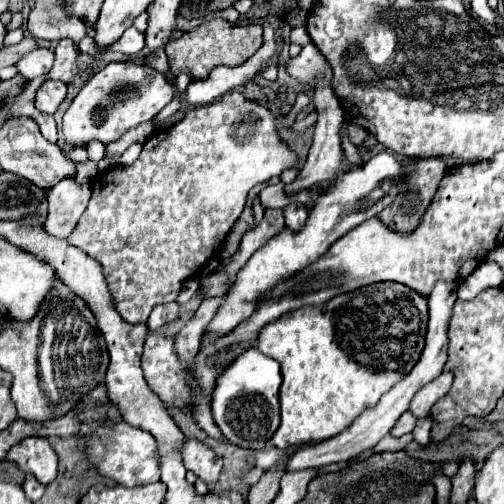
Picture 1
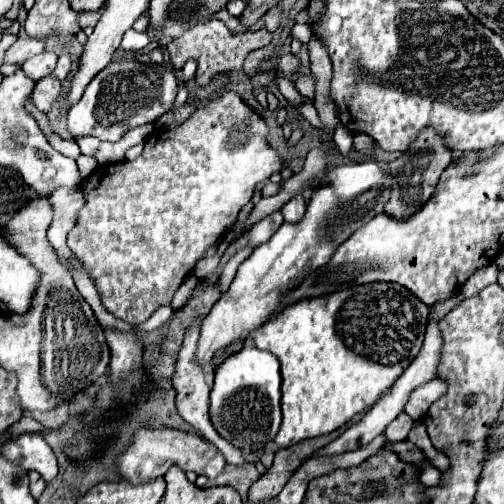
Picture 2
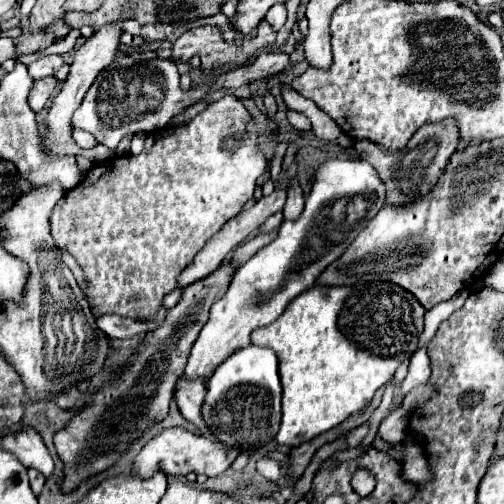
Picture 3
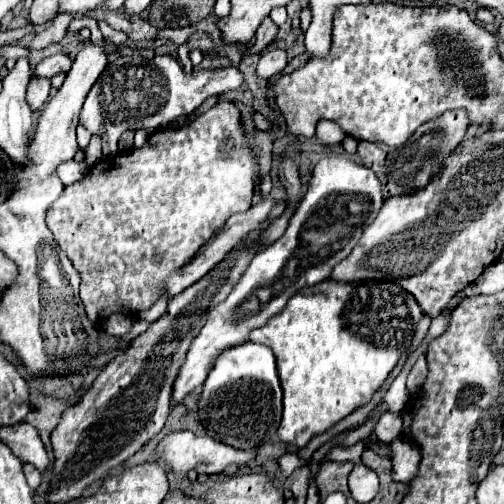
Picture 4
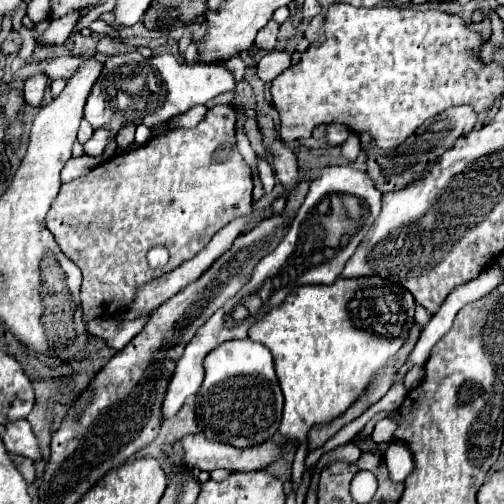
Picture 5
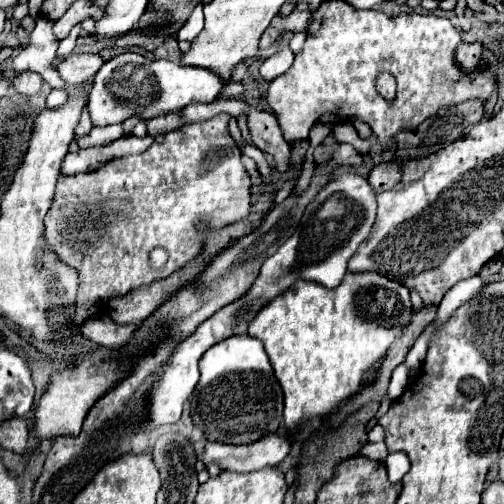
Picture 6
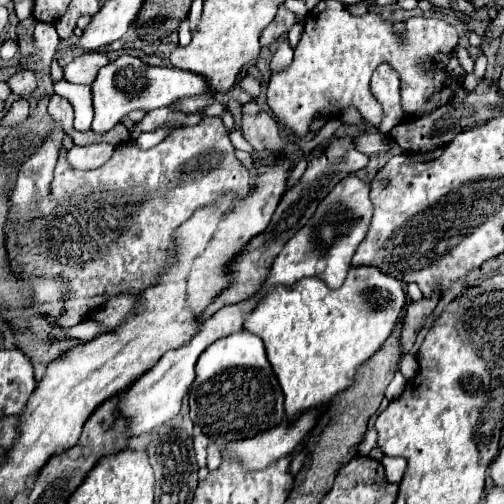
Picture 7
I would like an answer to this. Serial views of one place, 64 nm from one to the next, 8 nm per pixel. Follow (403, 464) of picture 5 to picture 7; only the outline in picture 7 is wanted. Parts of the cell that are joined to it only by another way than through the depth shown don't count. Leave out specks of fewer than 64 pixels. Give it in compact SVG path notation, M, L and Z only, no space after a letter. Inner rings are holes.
M384 456L380 462L386 468L386 480L392 482L392 484L398 484L402 480L404 470L406 470L406 460L404 458L388 458L388 456Z

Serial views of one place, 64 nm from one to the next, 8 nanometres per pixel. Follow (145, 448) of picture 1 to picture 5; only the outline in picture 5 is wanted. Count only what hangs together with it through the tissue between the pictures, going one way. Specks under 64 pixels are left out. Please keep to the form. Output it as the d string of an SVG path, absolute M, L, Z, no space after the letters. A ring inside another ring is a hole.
M190 434L182 438L182 446L186 464L206 472L212 472L214 468L226 468L230 472L260 470L282 456L282 446L272 440L250 448L234 448L230 444L212 442L204 434Z

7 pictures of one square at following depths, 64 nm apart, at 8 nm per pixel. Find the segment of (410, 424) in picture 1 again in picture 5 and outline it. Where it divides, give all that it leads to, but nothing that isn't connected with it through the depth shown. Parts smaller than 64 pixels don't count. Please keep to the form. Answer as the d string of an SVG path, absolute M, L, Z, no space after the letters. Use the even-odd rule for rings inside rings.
M384 418L374 426L374 432L372 432L370 438L374 442L392 442L392 432L394 430L396 430L396 422L390 420L390 418Z

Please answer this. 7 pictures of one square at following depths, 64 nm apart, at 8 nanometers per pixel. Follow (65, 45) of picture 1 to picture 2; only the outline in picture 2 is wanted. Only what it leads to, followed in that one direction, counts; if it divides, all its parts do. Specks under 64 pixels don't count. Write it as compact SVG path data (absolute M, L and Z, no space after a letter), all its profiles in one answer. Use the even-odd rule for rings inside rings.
M62 48L62 56L60 56L60 60L58 60L58 66L56 66L56 70L52 72L58 80L66 80L68 74L70 74L70 70L72 70L72 60L70 60L70 56L68 56L68 50L70 50L70 48Z

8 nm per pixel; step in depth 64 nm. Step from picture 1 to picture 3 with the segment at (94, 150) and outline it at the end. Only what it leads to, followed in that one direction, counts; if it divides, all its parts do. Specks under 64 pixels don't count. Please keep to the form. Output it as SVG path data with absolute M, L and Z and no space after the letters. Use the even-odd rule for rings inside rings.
M84 130L74 132L74 140L76 140L76 144L78 144L80 148L84 148L84 150L90 150L90 148L96 146L96 138L94 138L92 134L84 132Z

